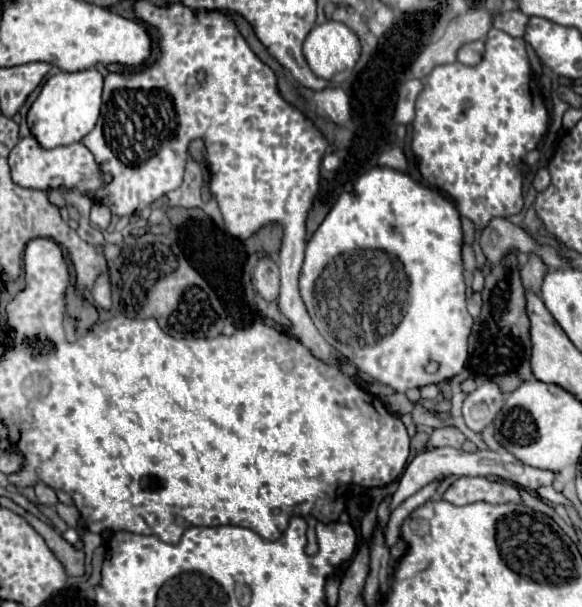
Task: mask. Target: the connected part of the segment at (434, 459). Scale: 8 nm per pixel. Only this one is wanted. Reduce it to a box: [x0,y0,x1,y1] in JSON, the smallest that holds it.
[390,447,556,510]

